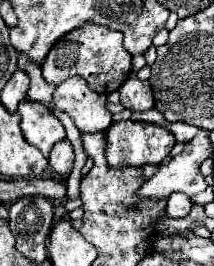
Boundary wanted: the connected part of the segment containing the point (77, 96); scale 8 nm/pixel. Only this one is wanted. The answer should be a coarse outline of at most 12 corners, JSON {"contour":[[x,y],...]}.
{"contour":[[82,76],[60,82],[52,102],[80,132],[106,130],[106,96]]}

